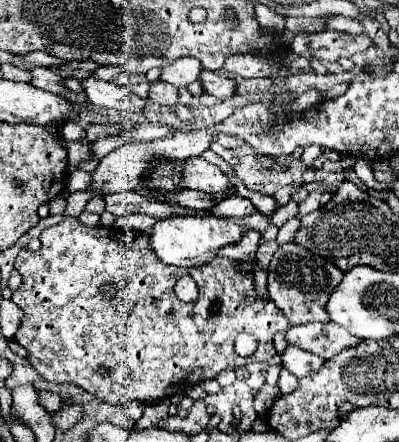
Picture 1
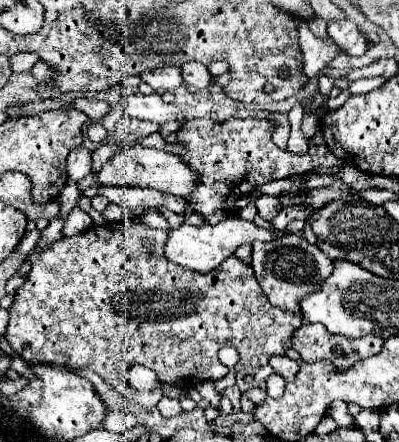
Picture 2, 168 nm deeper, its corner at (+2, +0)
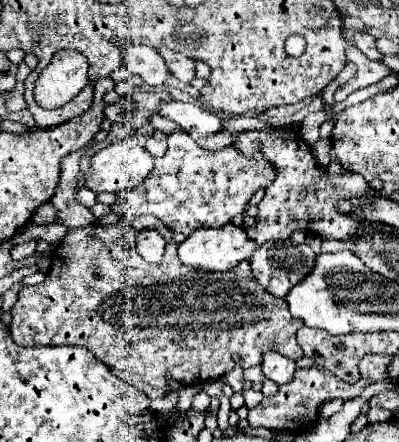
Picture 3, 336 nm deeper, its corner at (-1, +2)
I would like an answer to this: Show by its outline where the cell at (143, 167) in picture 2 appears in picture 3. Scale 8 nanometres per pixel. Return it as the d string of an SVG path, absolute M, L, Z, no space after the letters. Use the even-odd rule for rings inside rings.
M126 138L122 142L110 144L102 150L98 150L90 160L90 170L86 174L84 186L88 186L94 192L122 192L128 188L136 188L142 184L148 174L154 170L154 156L134 138Z

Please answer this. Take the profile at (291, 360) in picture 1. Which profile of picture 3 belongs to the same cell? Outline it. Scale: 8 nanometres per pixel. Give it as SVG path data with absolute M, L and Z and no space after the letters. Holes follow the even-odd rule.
M266 352L262 370L264 370L266 378L274 380L276 384L286 384L286 382L290 382L290 378L294 378L296 362L278 352Z

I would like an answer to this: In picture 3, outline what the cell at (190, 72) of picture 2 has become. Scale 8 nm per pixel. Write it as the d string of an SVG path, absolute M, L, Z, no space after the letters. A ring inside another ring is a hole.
M158 50L160 56L166 60L170 72L184 84L192 82L196 78L196 68L194 68L194 60L178 54L178 52L172 52L172 50Z

